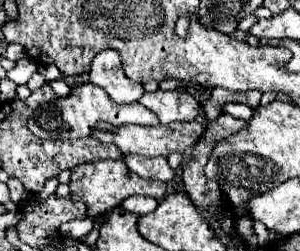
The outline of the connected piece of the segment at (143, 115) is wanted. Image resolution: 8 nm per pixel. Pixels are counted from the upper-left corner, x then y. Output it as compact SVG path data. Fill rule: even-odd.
M80 83L74 85L70 95L58 97L54 101L44 103L36 113L30 115L28 119L28 129L36 133L40 139L78 139L78 137L88 137L94 131L94 125L98 121L106 121L114 127L126 125L126 123L136 123L136 125L158 125L156 115L148 111L140 103L130 103L130 105L116 105L104 89L92 83Z

